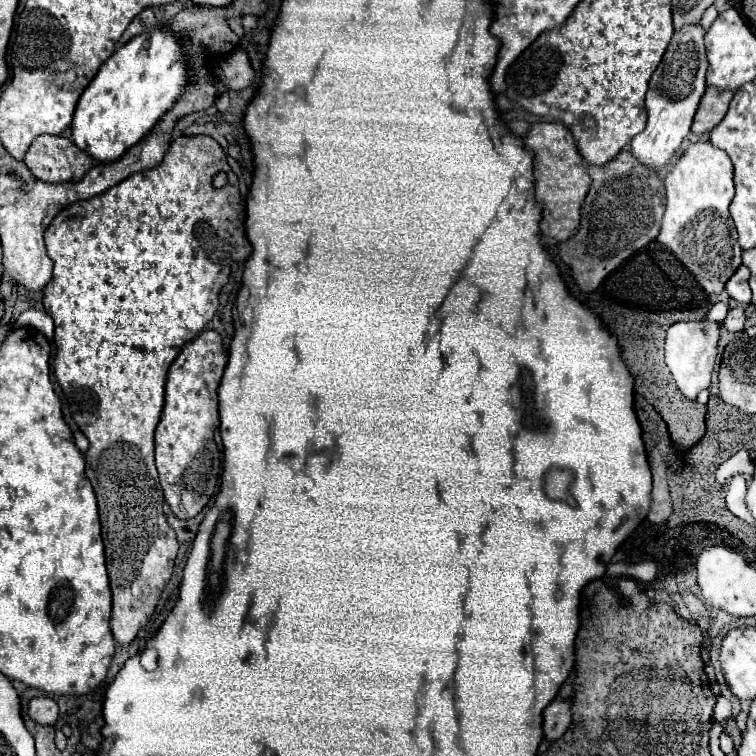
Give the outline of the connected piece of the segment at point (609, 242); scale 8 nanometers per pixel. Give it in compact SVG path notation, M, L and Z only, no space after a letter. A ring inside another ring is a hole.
M624 148L612 162L608 162L604 166L590 166L588 174L592 174L592 188L590 188L584 208L582 208L580 230L570 240L558 244L560 258L570 266L572 278L576 280L576 284L580 286L582 292L594 292L602 284L602 280L610 272L614 272L624 260L628 260L632 254L646 248L658 236L660 220L662 220L662 214L666 208L664 182L658 178L658 174L654 170L640 164L632 156L630 148Z

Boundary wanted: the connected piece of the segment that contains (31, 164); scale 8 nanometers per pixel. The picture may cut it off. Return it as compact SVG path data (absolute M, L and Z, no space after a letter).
M42 134L30 144L24 164L40 180L76 182L94 166L94 160L76 148L72 140Z

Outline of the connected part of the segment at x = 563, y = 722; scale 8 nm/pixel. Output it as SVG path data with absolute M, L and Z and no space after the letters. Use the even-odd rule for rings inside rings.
M556 698L546 710L544 710L544 736L546 740L560 738L568 726L572 724L572 712L570 712L572 700L570 698Z

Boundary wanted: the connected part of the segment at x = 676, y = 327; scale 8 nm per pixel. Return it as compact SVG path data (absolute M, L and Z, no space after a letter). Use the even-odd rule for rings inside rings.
M676 322L668 328L666 334L666 364L676 380L678 390L686 398L696 398L700 404L706 404L710 398L710 392L704 390L710 386L710 376L716 360L716 346L720 338L720 322ZM700 392L700 394L698 394Z

